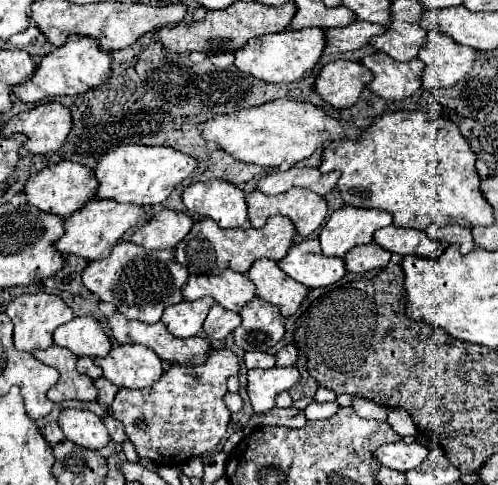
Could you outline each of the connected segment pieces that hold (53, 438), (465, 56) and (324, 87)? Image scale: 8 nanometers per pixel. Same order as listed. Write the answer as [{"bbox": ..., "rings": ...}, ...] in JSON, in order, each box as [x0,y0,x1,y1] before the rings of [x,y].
[{"bbox":[44,422,66,446],"rings":[[[50,422],[50,424],[46,424],[46,428],[44,428],[44,436],[46,436],[46,440],[48,440],[52,446],[56,446],[56,444],[60,444],[60,442],[66,440],[66,436],[64,436],[64,432],[60,430],[58,422]]]},{"bbox":[418,32,478,88],"rings":[[[428,32],[418,58],[426,64],[422,82],[426,88],[450,88],[476,64],[478,52],[454,42],[450,36]]]},{"bbox":[316,62,372,108],"rings":[[[328,62],[318,74],[316,92],[334,108],[352,108],[362,90],[372,82],[372,72],[362,62]]]}]

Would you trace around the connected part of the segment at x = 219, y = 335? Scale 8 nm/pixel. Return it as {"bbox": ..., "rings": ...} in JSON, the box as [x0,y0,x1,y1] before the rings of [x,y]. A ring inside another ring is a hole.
{"bbox":[204,304,240,340],"rings":[[[214,304],[206,316],[204,332],[210,340],[224,340],[240,324],[240,314],[234,314],[220,304]]]}

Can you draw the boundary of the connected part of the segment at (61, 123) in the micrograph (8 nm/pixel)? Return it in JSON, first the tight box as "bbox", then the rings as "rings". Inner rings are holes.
{"bbox":[4,102,72,154],"rings":[[[48,102],[36,106],[28,112],[14,116],[4,128],[4,136],[12,136],[16,132],[28,136],[24,148],[32,154],[52,154],[58,152],[72,130],[72,114],[66,106],[58,102]]]}

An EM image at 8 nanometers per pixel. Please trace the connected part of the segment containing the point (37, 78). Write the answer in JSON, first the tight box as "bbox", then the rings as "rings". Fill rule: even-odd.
{"bbox":[14,34,112,104],"rings":[[[72,34],[68,36],[64,46],[42,56],[38,64],[38,72],[34,72],[30,82],[14,88],[14,94],[30,104],[38,104],[42,100],[56,98],[56,96],[80,96],[92,88],[104,86],[110,78],[110,68],[112,68],[112,56],[110,52],[100,50],[98,40],[82,34]]]}

